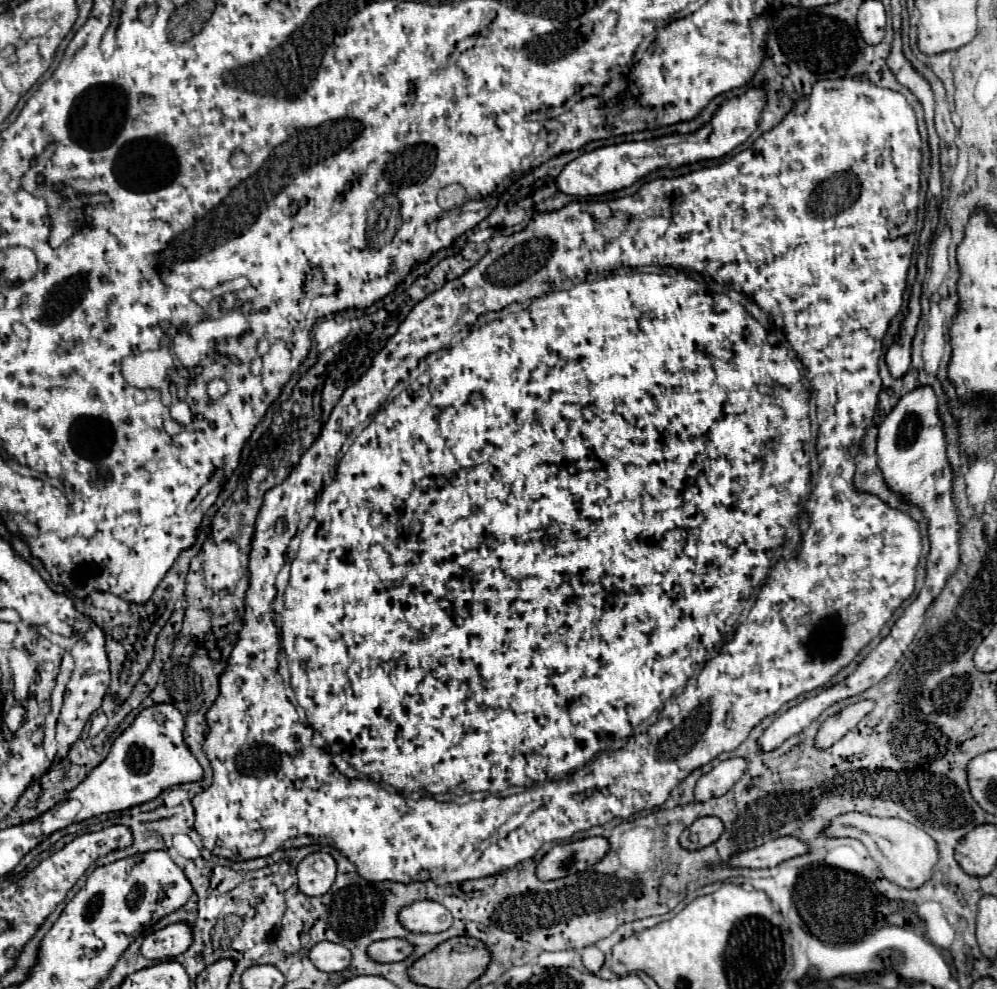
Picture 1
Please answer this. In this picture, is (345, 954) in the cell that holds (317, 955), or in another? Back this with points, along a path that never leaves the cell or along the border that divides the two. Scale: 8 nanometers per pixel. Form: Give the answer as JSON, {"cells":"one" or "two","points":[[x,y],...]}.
{"cells":"one","points":[[331,952]]}

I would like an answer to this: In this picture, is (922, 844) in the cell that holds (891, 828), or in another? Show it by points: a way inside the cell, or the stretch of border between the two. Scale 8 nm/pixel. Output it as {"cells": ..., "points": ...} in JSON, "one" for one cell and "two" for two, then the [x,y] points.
{"cells":"one","points":[[908,838]]}

